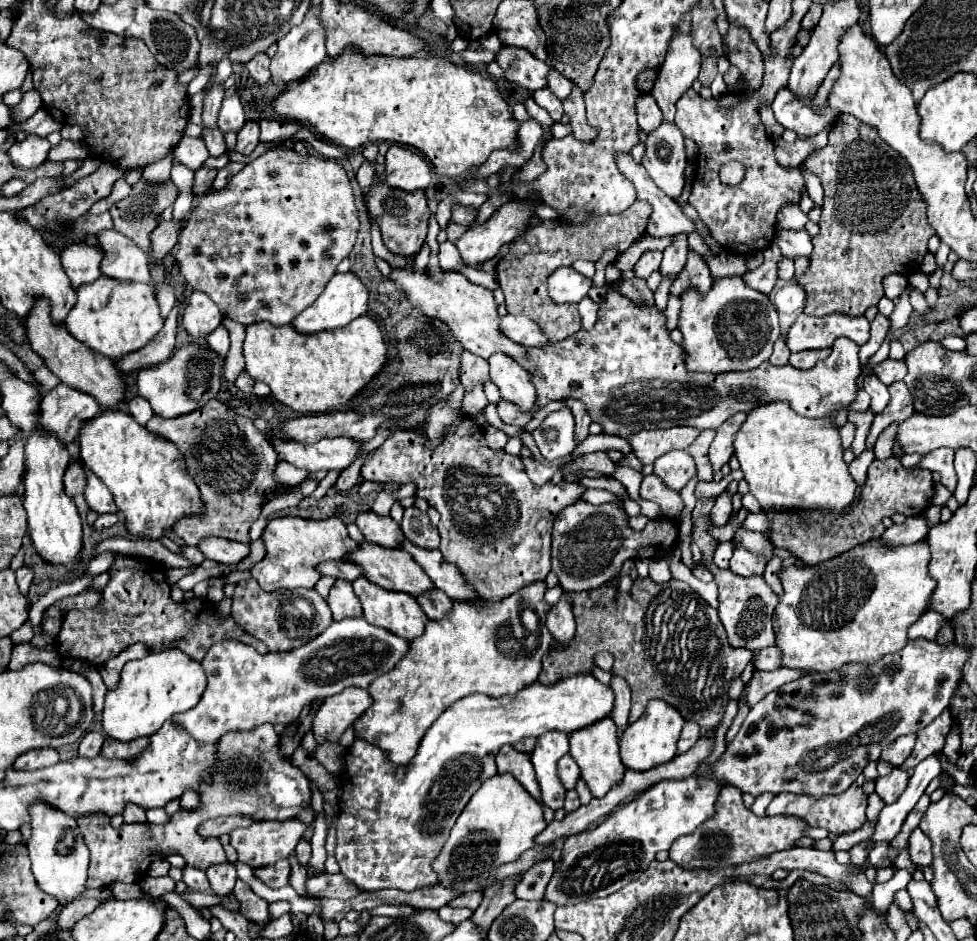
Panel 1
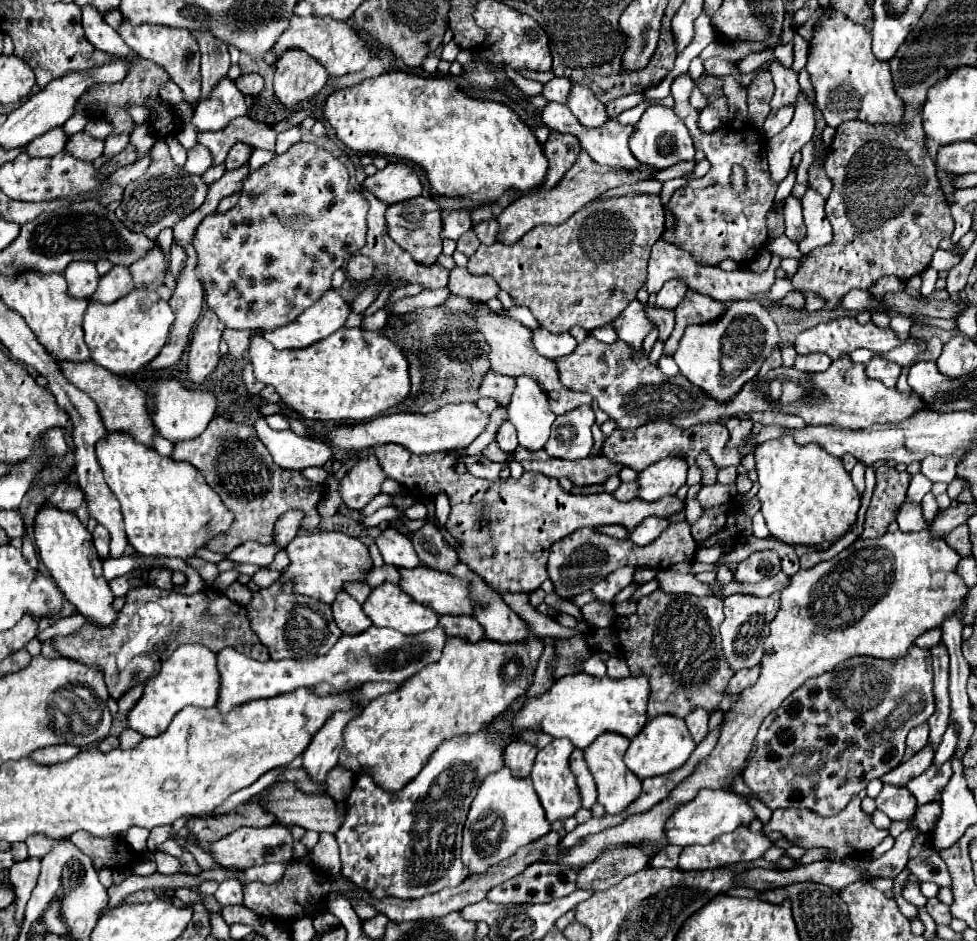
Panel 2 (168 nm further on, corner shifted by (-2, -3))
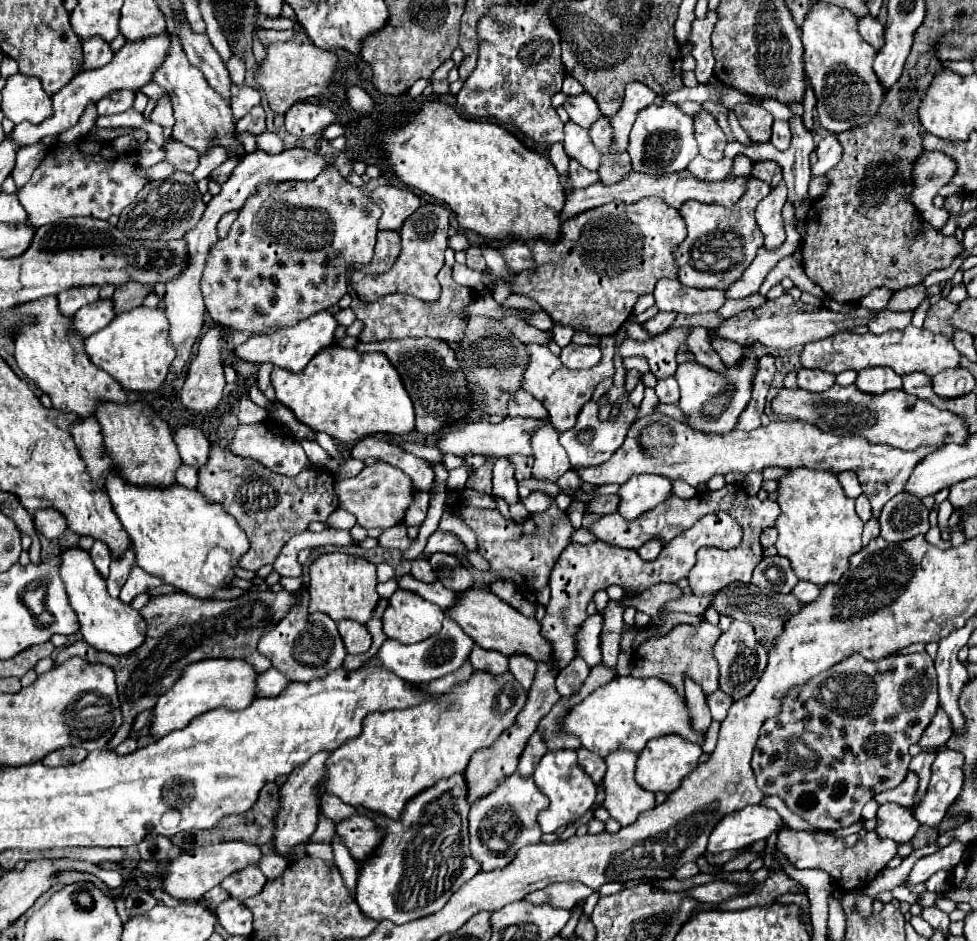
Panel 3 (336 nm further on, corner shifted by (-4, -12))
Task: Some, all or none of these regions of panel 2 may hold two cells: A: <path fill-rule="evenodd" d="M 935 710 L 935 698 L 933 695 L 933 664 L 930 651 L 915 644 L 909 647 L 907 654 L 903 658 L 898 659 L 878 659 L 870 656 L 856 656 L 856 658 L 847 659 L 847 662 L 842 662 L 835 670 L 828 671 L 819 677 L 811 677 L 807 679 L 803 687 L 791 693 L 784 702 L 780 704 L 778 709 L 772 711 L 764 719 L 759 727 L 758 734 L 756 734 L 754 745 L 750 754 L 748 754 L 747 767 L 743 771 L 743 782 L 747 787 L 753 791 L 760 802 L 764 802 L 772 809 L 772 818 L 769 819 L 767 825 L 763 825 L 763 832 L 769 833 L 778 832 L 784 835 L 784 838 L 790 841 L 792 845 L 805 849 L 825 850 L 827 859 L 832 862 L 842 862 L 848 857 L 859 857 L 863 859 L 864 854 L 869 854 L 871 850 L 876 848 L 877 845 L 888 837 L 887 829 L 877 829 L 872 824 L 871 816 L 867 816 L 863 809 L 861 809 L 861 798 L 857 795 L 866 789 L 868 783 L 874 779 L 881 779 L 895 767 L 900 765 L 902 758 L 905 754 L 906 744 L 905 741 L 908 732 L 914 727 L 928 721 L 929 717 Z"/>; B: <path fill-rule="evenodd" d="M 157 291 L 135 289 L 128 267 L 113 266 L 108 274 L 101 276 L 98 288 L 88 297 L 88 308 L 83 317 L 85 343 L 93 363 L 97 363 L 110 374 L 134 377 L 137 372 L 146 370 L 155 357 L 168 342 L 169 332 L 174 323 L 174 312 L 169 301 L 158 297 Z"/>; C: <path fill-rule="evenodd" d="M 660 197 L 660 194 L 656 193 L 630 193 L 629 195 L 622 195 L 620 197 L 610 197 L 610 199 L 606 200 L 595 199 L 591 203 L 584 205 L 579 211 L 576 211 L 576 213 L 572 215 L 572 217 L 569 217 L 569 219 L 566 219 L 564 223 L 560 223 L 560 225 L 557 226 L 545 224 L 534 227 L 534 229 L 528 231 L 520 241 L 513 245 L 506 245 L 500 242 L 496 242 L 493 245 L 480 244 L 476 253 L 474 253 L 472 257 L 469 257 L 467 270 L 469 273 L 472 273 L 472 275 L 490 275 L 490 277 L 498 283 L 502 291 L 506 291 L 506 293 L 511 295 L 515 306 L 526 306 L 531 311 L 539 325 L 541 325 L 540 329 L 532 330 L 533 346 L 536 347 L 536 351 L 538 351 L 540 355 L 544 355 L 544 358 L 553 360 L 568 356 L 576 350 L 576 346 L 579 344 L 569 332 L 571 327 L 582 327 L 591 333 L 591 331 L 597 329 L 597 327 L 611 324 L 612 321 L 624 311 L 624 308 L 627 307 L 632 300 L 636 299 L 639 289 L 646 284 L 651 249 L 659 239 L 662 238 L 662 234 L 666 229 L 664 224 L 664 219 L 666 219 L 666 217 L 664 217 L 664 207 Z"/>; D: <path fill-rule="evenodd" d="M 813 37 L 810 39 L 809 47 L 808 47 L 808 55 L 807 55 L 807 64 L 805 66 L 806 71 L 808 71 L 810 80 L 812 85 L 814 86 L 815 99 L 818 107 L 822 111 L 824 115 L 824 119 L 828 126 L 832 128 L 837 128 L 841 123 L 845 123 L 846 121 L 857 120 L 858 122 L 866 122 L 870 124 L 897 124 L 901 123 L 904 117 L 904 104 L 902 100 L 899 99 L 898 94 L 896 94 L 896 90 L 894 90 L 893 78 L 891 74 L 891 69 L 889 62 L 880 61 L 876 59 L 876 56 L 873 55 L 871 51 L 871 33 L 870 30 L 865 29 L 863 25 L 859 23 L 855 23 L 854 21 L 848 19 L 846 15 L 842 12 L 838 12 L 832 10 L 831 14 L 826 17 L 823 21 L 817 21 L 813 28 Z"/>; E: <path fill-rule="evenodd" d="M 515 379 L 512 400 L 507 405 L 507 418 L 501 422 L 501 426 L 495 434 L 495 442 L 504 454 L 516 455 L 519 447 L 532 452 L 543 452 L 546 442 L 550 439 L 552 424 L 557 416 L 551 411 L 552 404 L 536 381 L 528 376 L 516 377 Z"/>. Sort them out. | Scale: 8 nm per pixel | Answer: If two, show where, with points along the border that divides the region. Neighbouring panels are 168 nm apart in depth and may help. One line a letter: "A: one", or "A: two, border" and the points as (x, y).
A: two, border (856, 796), (845, 807), (831, 816), (822, 816), (806, 808), (779, 807), (772, 811)
B: two, border (134, 289), (107, 304), (97, 301), (89, 302)
C: two, border (541, 328), (543, 327), (556, 333), (568, 332)
D: one
E: two, border (506, 419), (515, 428), (517, 443), (520, 446)

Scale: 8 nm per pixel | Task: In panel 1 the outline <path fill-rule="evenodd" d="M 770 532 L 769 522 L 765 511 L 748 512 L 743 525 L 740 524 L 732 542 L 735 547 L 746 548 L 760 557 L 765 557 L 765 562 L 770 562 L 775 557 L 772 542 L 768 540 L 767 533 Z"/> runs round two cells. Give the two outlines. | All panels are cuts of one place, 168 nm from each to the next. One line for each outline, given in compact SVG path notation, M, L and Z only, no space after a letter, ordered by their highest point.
M765 511L761 512L748 512L743 523L744 528L748 530L755 530L755 532L761 532L764 535L770 532L769 522L766 518Z
M742 524L738 526L734 532L732 542L735 547L746 548L748 552L752 552L760 557L765 557L765 562L770 562L775 557L772 542L768 540L767 535L755 530L748 530Z

